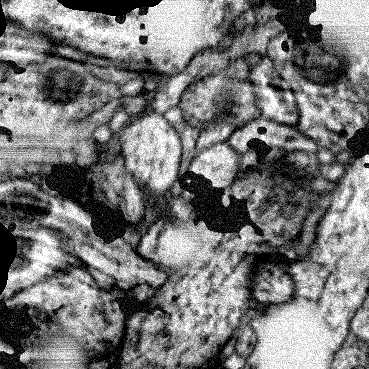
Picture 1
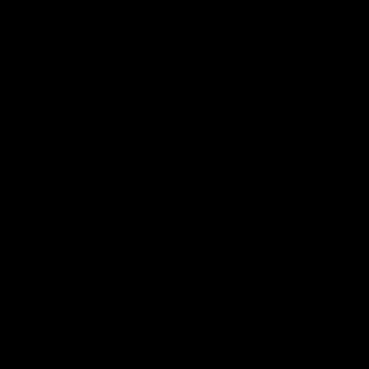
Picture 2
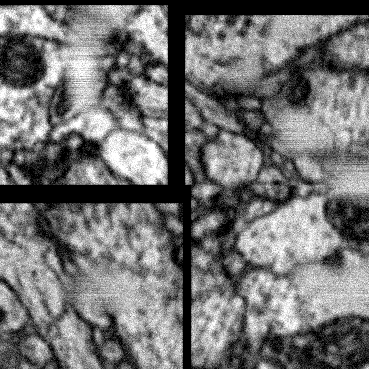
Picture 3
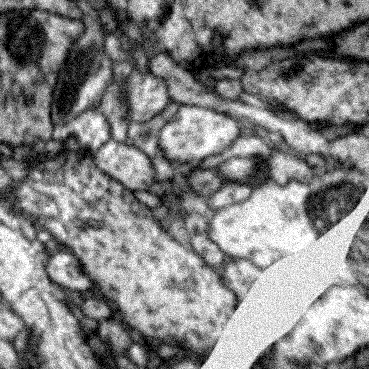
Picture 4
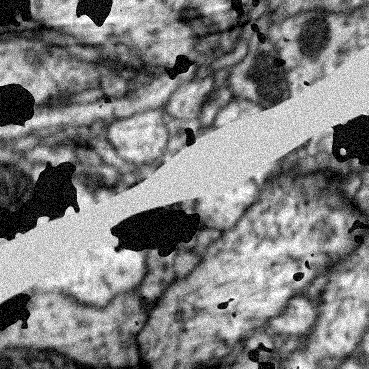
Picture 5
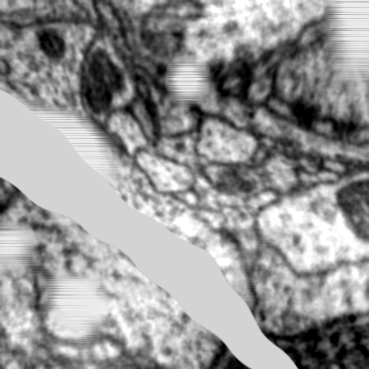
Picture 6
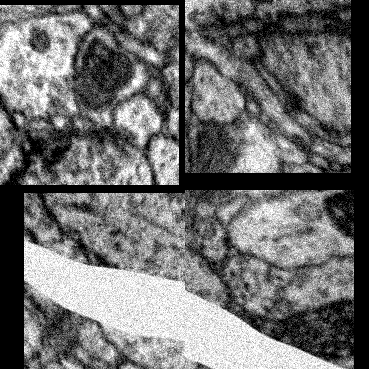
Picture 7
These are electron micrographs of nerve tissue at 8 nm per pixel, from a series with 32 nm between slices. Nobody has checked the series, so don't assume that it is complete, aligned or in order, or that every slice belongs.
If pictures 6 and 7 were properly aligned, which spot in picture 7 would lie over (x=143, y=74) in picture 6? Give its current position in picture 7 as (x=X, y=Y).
(x=148, y=54)

